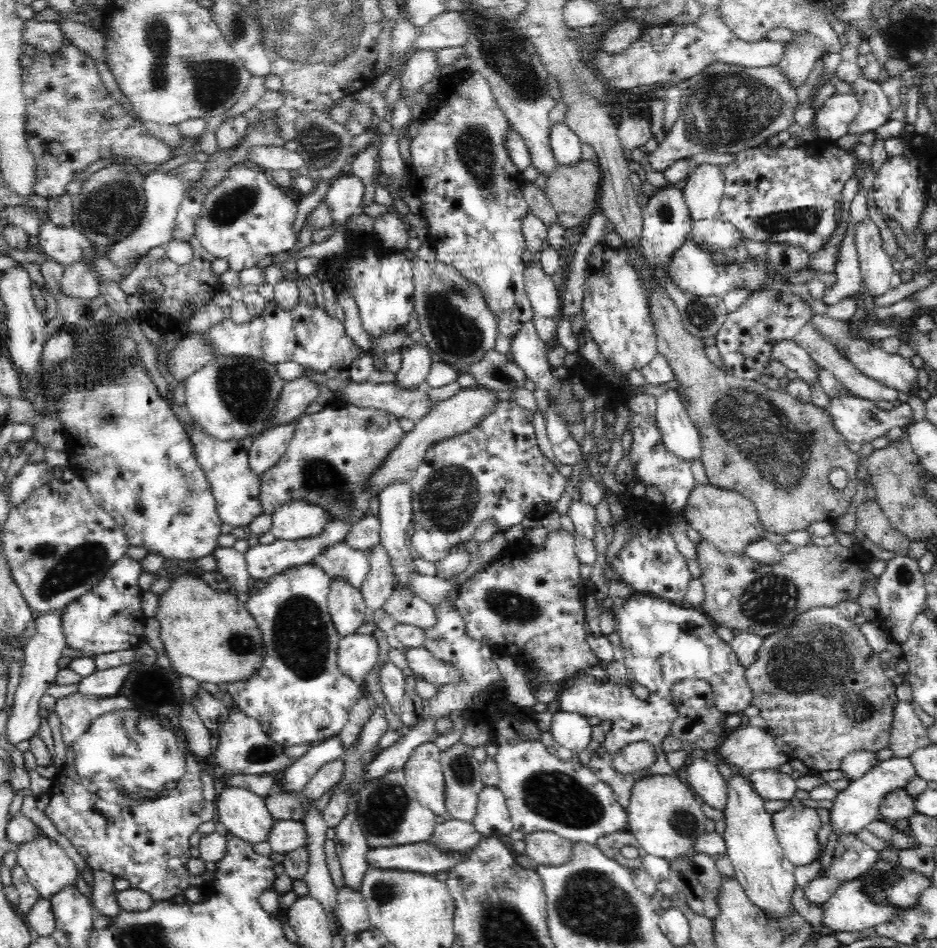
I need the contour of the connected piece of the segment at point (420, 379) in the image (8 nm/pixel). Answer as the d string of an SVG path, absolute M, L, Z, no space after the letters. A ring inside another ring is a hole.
M422 342L404 346L401 353L401 368L395 382L405 390L416 390L428 377L435 358Z

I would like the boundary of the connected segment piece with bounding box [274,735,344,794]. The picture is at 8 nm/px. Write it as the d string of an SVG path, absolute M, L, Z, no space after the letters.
M340 735L331 736L321 743L311 745L308 751L286 768L284 780L274 791L300 794L307 782L320 770L326 762L336 760L344 753L344 745Z

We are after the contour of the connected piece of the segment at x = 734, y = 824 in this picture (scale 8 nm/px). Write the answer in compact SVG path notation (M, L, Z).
M740 774L727 782L728 804L723 806L726 829L723 842L734 866L735 878L746 892L746 897L773 918L786 916L792 910L792 894L797 886L795 867L785 858L774 830L773 818L764 810L764 799L753 789L753 784Z

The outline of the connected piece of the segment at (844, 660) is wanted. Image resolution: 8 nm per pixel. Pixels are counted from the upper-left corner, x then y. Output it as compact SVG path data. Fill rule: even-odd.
M816 607L798 615L796 620L789 626L777 633L768 635L762 641L762 646L756 654L756 660L745 667L745 677L754 693L753 704L760 709L760 715L767 722L767 731L774 737L778 748L790 759L802 760L811 770L820 773L823 770L836 770L840 768L844 757L857 750L870 750L878 752L882 748L890 746L890 730L892 730L892 720L894 720L894 708L898 703L896 686L892 679L884 674L882 660L870 646L866 636L860 631L860 627L850 619L840 615L837 607Z

